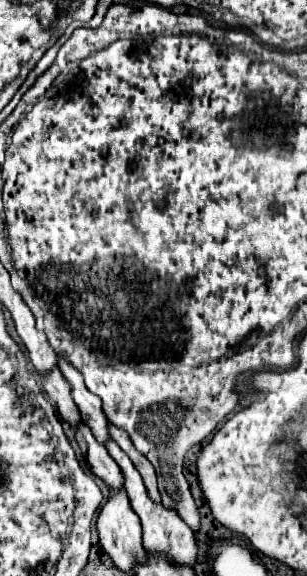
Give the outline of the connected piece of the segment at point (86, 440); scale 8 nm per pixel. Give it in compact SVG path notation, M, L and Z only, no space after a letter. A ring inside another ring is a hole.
M81 424L81 426L75 430L75 438L77 438L77 444L81 446L83 456L85 456L87 462L89 462L91 472L93 472L97 478L101 478L111 490L123 488L123 482L125 482L125 480L123 480L121 468L119 468L117 462L109 456L107 448L95 440L95 436L93 436L91 430L89 430L89 426Z

